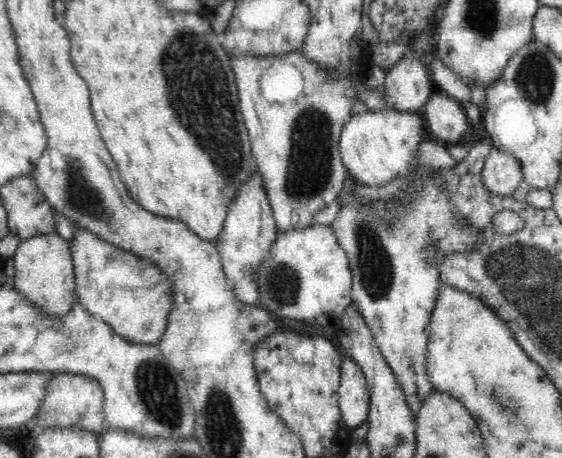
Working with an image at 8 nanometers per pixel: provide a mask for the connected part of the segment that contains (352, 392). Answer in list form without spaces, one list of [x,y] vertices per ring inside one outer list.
[[[350,358],[342,360],[338,396],[342,423],[350,431],[367,420],[370,406],[369,388],[362,369]]]

